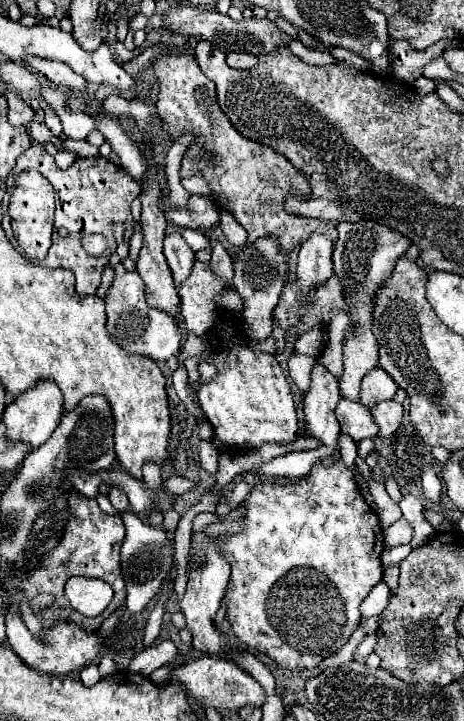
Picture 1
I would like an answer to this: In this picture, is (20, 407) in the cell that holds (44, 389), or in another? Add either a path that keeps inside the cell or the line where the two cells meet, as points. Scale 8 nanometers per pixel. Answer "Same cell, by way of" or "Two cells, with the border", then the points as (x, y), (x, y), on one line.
Same cell, by way of (32, 402)

